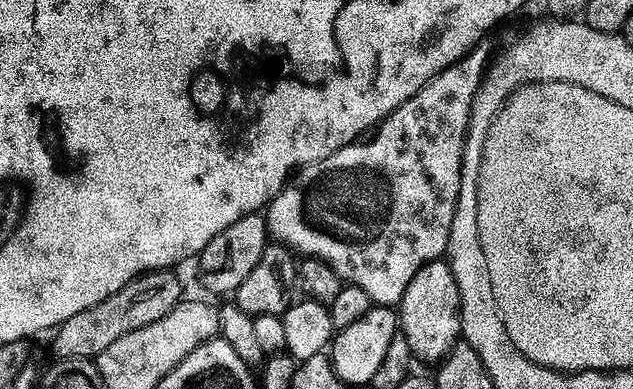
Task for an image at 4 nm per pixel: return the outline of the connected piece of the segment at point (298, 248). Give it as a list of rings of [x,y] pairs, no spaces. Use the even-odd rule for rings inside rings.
[[[480,47],[472,49],[461,61],[455,61],[453,65],[443,69],[441,73],[435,73],[413,97],[406,99],[406,103],[402,103],[380,122],[375,130],[375,133],[377,133],[373,141],[364,139],[359,143],[344,145],[326,159],[316,161],[312,165],[303,166],[291,178],[290,183],[281,189],[279,195],[273,201],[269,201],[266,206],[266,220],[271,240],[288,246],[289,249],[304,257],[317,257],[319,261],[326,262],[338,274],[341,282],[354,287],[362,287],[362,291],[366,291],[366,295],[370,295],[370,299],[376,305],[399,306],[406,287],[410,287],[410,279],[414,279],[414,275],[418,275],[418,271],[423,265],[431,261],[441,260],[448,252],[450,219],[454,219],[454,207],[458,203],[464,132],[468,130],[470,103],[474,97],[474,91],[479,87],[480,80],[484,77],[486,71],[486,60],[484,61],[482,50],[483,48]]]

